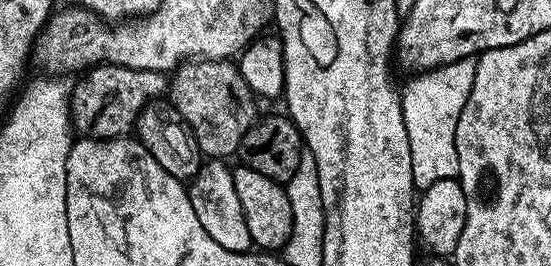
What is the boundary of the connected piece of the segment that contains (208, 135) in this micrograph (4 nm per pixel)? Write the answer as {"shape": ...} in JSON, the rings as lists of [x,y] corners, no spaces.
{"shape":[[[188,60],[170,78],[167,95],[171,104],[192,129],[202,156],[227,159],[240,150],[247,129],[259,117],[256,96],[232,60]]]}

